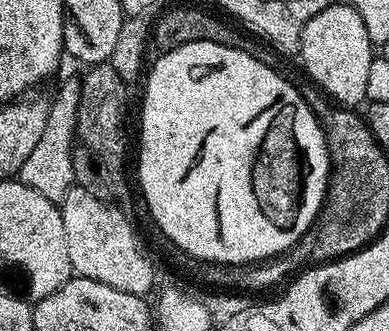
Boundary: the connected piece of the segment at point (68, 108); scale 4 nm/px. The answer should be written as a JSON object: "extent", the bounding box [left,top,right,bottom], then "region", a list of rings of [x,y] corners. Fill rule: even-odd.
{"extent":[18,84,81,203],"region":[[[78,84],[73,86],[62,86],[59,88],[56,98],[49,105],[46,128],[42,137],[34,146],[33,153],[26,158],[26,162],[20,167],[18,179],[23,184],[38,190],[51,201],[60,203],[65,194],[75,185],[73,168],[73,150],[77,139],[77,116],[80,104],[81,88]]]}

